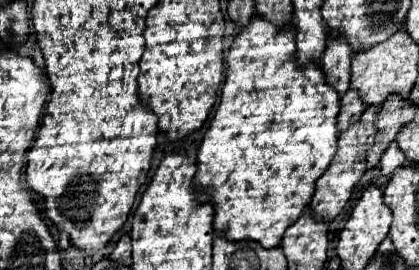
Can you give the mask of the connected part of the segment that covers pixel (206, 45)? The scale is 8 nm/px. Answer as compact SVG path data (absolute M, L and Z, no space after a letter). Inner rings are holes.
M147 23L145 27L145 53L139 63L141 73L137 79L139 93L143 103L159 117L159 129L167 133L171 141L197 131L217 101L223 79L223 33L225 23Z

